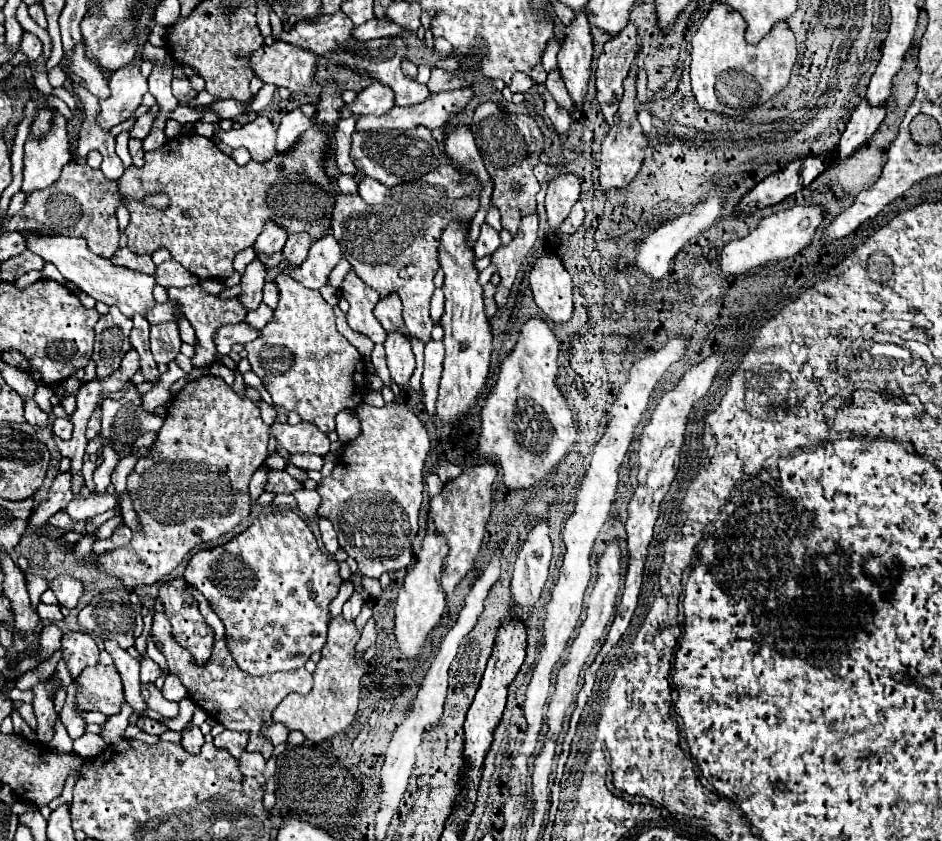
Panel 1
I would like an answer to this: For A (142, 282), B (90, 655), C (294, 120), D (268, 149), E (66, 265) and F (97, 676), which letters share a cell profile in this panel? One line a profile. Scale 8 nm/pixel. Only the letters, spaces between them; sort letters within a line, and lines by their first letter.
A E
B
C
D
F

